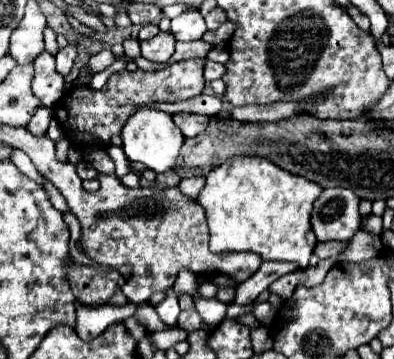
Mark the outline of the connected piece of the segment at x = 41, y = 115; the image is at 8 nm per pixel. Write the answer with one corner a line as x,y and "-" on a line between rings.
38,107
38,111
36,111
36,113
32,115
32,119
26,123
26,129
28,129
32,135
40,137
40,135
44,135
44,131
48,131
50,119
52,119
50,109
48,109
48,107

